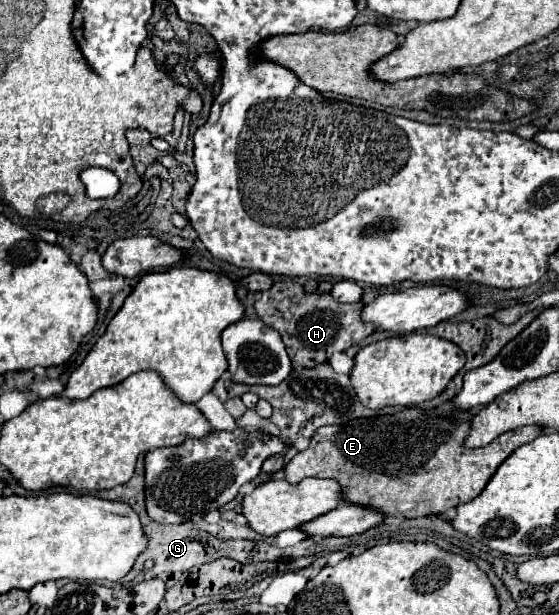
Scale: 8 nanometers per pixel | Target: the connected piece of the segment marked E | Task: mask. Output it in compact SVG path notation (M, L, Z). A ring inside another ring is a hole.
M409 407L393 415L377 415L369 419L353 419L343 425L319 427L311 437L311 443L305 451L297 453L285 465L285 479L289 483L299 483L305 477L331 477L339 481L343 489L343 497L349 503L365 505L383 511L385 515L405 515L405 517L423 517L431 513L445 513L459 503L471 501L479 495L487 481L493 477L497 467L521 445L543 435L539 425L523 427L521 431L509 431L497 437L491 445L481 449L465 449L465 439L471 431L471 419L479 413L481 407L475 409L451 409L449 413L439 413L437 409L417 409Z

